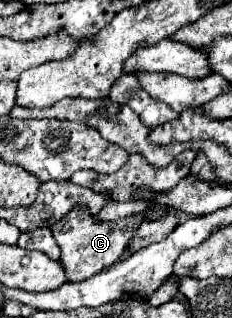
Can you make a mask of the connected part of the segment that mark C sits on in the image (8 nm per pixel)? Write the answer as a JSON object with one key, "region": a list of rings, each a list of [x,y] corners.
{"region":[[[75,207],[69,215],[65,215],[55,227],[51,227],[57,245],[61,247],[61,263],[65,267],[69,281],[85,281],[95,273],[111,267],[115,261],[121,259],[123,251],[127,249],[127,241],[131,239],[137,223],[141,223],[141,215],[131,215],[117,223],[97,223],[83,207]]]}

